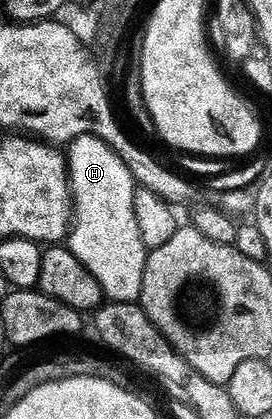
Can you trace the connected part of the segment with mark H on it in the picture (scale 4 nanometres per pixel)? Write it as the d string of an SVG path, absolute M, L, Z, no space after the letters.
M81 136L76 138L68 148L68 163L70 165L70 191L74 194L74 222L68 237L72 251L96 274L103 293L111 301L129 304L137 301L142 294L142 279L146 269L148 249L138 236L137 224L134 221L134 194L136 185L134 176L124 166L121 158L98 139L97 136Z

